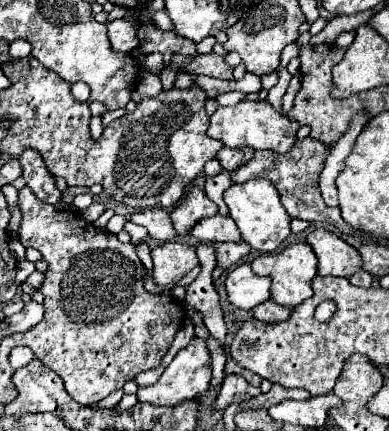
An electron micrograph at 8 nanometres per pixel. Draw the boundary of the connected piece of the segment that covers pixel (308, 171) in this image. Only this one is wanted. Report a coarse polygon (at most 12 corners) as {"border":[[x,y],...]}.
{"border":[[308,136],[286,156],[254,152],[232,182],[268,178],[292,218],[364,236],[328,208],[318,176],[328,148]]}

